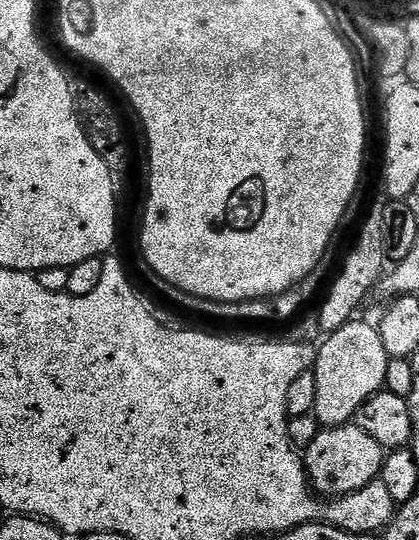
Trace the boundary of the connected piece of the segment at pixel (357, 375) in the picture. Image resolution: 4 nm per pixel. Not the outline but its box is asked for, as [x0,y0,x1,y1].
[312,321,390,427]

